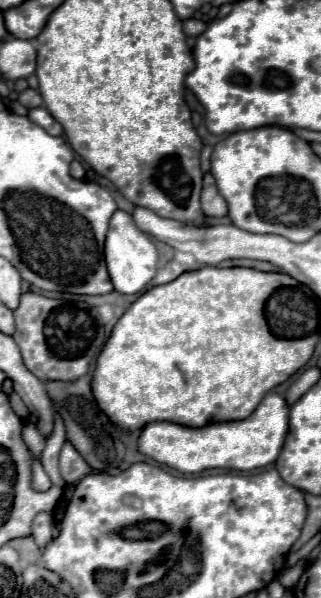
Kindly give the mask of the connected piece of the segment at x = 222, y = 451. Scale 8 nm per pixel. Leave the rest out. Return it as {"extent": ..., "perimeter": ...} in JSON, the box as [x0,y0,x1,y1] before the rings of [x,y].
{"extent":[140,393,290,473],"perimeter":[[[268,393],[258,409],[242,419],[228,423],[210,423],[200,429],[176,425],[176,423],[150,423],[140,433],[140,451],[154,461],[178,469],[182,473],[200,473],[204,469],[234,469],[234,471],[252,471],[274,463],[284,447],[288,433],[288,415],[290,407],[286,397],[280,393]]]}

